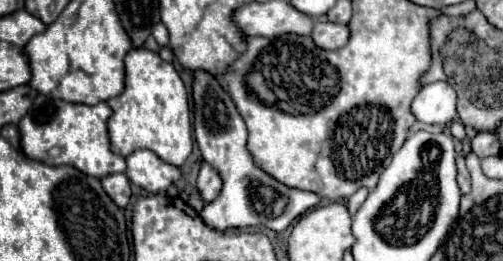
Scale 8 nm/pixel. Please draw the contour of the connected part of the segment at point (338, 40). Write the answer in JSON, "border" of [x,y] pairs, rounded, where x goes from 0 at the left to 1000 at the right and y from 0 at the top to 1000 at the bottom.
{"border":[[[626,84],[618,146],[642,192],[670,192],[670,184],[682,184],[690,169],[694,107],[674,100],[666,84]]]}

